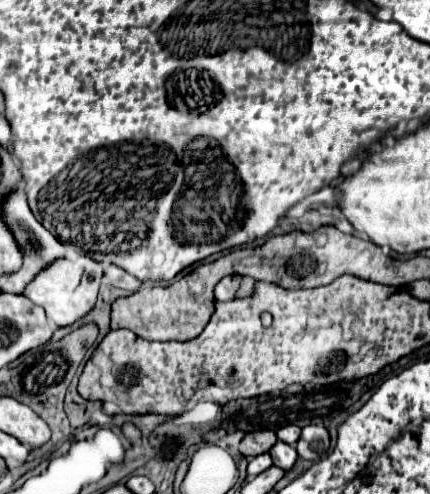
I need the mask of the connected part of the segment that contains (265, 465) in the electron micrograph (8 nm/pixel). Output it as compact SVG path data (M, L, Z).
M266 452L266 454L262 454L262 456L256 456L254 460L250 460L250 464L248 464L248 474L252 474L252 476L258 476L260 472L268 470L270 466L272 466L272 458L270 458L270 454Z

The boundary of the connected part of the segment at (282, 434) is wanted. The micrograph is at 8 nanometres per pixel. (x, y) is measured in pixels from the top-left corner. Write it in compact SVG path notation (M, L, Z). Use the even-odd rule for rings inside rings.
M284 426L276 434L278 434L278 440L288 442L288 444L294 446L298 442L298 438L300 438L300 428L298 426Z

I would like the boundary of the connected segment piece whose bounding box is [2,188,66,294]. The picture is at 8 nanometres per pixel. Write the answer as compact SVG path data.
M16 188L14 192L10 192L10 196L6 196L6 200L2 200L2 220L6 220L8 228L14 230L14 240L18 240L18 248L22 252L24 258L24 274L16 274L16 294L22 294L26 284L30 284L30 280L42 272L42 268L46 268L46 264L60 260L62 256L66 256L64 246L34 218L34 214L28 208L26 202L26 192L22 188Z

